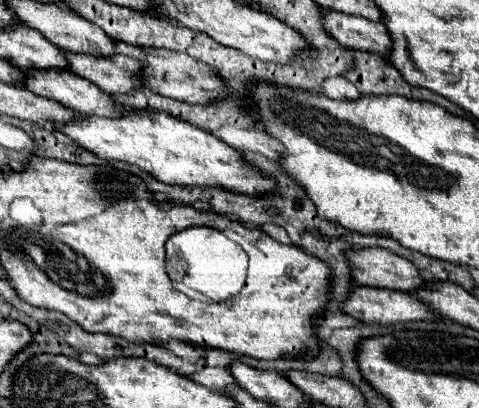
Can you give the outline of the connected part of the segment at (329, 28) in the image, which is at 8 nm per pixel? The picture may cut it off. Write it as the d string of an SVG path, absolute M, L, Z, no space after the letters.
M334 10L322 12L322 28L344 48L386 54L390 36L382 22L372 22L362 16L350 16Z

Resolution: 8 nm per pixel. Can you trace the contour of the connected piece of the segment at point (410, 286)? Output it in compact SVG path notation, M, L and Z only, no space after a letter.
M362 248L346 252L352 280L360 286L392 288L414 292L424 286L422 274L406 258L382 248Z

